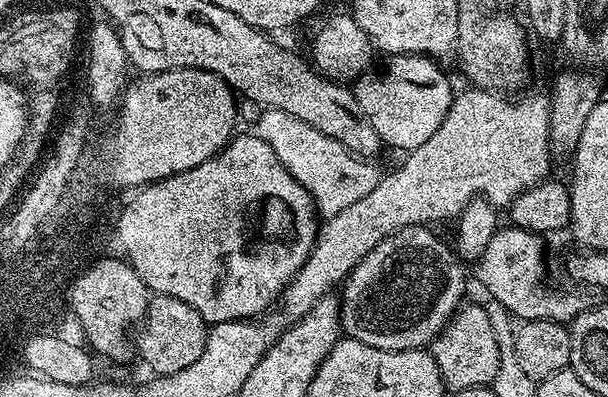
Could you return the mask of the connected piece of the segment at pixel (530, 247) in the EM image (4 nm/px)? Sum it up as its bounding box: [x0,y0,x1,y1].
[476,225,588,324]

